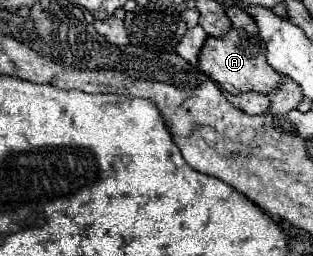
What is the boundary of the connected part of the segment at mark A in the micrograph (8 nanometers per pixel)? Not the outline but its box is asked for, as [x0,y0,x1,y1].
[199,28,281,94]

